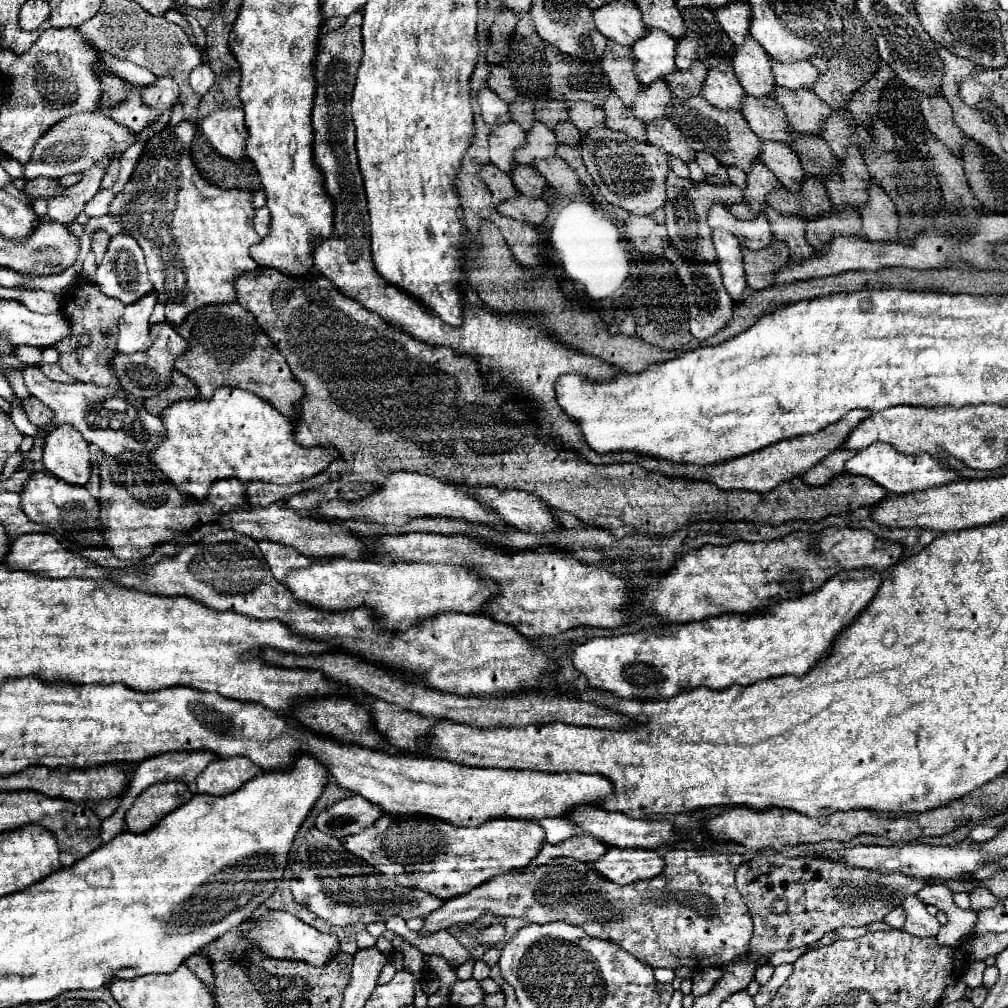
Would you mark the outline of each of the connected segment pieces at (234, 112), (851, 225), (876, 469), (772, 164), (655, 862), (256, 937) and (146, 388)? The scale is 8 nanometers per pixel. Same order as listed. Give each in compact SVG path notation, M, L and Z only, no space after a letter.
M222 104L214 114L200 122L200 130L220 156L232 162L246 160L244 144L248 138L248 130L244 124L242 108L228 108L226 104Z
M832 212L832 216L820 216L816 220L806 220L808 242L822 252L830 240L836 236L856 236L864 238L862 220L858 212Z
M880 442L870 444L866 450L856 452L856 456L846 462L842 474L868 476L870 480L874 480L876 484L884 486L888 492L892 492L896 496L910 494L910 492L918 492L918 490L926 490L926 488L934 488L934 486L944 486L948 482L958 480L956 472L952 472L948 468L942 468L940 462L934 456L928 456L928 454L920 454L920 456L900 454L892 446L880 444Z
M770 140L762 142L762 162L790 192L798 192L806 180L806 172L800 166L798 154L786 144L774 144Z
M608 848L604 856L588 866L606 880L626 886L636 880L650 880L658 876L664 870L664 860L652 850Z
M272 910L266 912L258 922L252 924L248 938L254 944L258 944L258 948L262 948L272 958L300 960L300 962L308 962L312 966L324 966L340 952L340 942L338 942L336 934L322 934L288 912L272 912Z
M156 324L150 330L152 334L152 348L148 352L138 352L132 356L116 356L112 360L116 376L120 380L120 386L134 394L136 398L150 398L154 394L154 390L164 390L170 380L172 380L172 372L174 372L174 362L184 356L184 352L188 350L188 342L176 334L176 330L170 324Z

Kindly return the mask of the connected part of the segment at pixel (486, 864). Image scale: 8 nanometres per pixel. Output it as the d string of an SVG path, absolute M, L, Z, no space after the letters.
M382 814L364 832L344 836L342 844L354 856L366 860L384 874L410 874L412 888L426 890L442 900L462 896L492 880L504 870L524 868L544 842L544 830L528 820L488 820L480 826L454 826L424 816Z

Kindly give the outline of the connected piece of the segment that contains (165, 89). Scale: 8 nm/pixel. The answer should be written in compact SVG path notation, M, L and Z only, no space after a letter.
M158 78L154 86L148 86L142 90L142 96L148 106L156 108L158 112L166 112L170 106L178 102L180 90L172 78Z

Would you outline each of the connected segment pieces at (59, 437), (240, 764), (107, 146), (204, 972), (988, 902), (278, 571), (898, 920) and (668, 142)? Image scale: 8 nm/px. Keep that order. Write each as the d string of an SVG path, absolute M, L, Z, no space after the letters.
M56 426L44 440L44 466L48 472L68 484L86 486L92 472L88 444L72 426Z
M234 756L232 760L216 760L212 762L200 776L196 778L200 794L226 796L236 792L242 784L262 774L262 768L244 760L242 756Z
M76 114L52 126L48 136L42 136L34 148L34 156L28 164L24 164L26 176L56 176L62 178L66 174L78 174L94 164L108 168L116 156L122 156L136 142L136 134L112 118L104 114Z
M194 954L194 956L190 956L186 962L184 962L210 990L212 990L212 984L214 984L214 980L212 980L212 970L210 970L210 964L208 964L208 960L206 960L206 956L202 956L202 954Z
M976 888L974 892L972 892L972 896L970 896L970 900L972 900L972 910L974 912L980 912L980 910L986 910L986 908L992 908L992 906L996 906L996 896L992 896L986 888Z
M260 542L258 544L268 566L274 570L272 574L276 576L276 580L284 582L288 572L290 570L296 570L296 568L308 568L312 564L312 558L300 554L298 550L290 548L290 546L284 546L284 544L278 544L278 542Z
M902 906L894 908L894 910L892 910L890 914L886 914L886 918L884 918L884 922L890 924L892 928L900 928L900 926L904 924L904 920L906 920L906 912L904 912Z
M660 120L660 124L646 126L646 132L648 132L648 140L658 148L662 148L666 154L680 158L684 164L696 160L696 152L686 144L678 126L674 126L670 120Z

